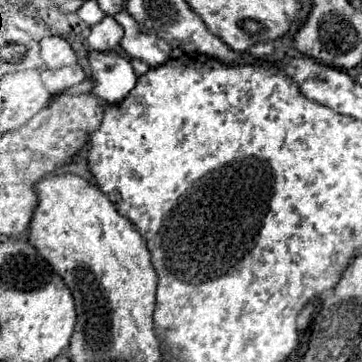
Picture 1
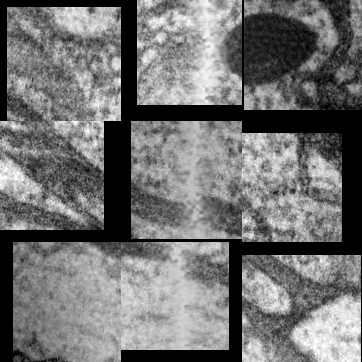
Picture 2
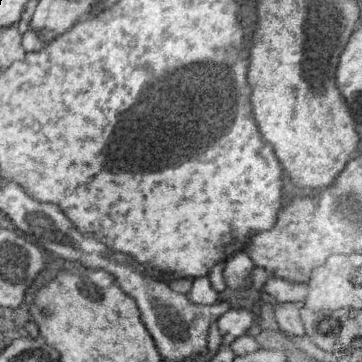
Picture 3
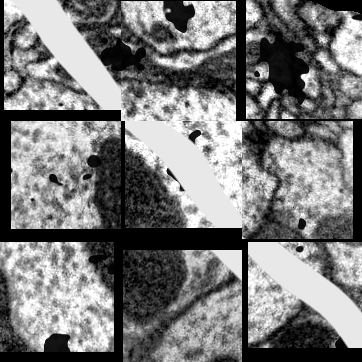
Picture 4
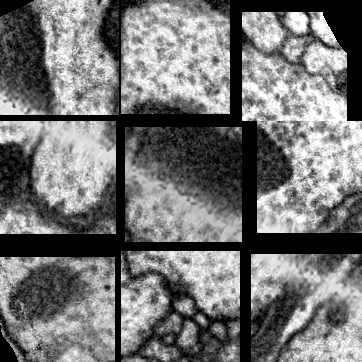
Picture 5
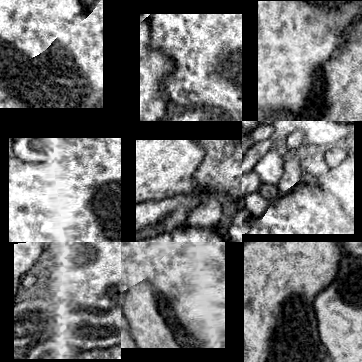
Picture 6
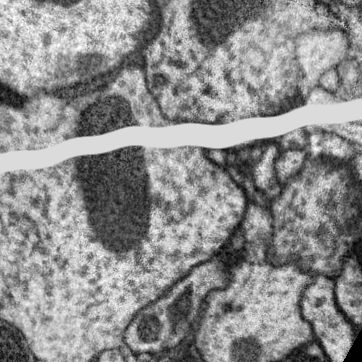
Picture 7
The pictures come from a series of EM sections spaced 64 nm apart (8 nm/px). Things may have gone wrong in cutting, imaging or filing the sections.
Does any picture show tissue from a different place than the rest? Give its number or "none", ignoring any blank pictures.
2

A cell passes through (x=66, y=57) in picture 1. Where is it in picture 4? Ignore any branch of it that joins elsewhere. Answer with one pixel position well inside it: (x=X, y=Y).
(x=359, y=109)

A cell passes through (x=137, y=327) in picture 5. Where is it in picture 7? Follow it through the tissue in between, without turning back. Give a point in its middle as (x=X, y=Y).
(x=223, y=51)

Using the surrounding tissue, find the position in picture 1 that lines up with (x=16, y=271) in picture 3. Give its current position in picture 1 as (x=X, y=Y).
(x=334, y=29)

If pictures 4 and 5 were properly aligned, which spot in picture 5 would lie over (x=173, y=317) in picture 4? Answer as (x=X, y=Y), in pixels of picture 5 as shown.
(x=109, y=126)

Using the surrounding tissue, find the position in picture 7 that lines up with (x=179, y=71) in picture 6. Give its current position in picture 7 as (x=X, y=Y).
(x=179, y=70)

